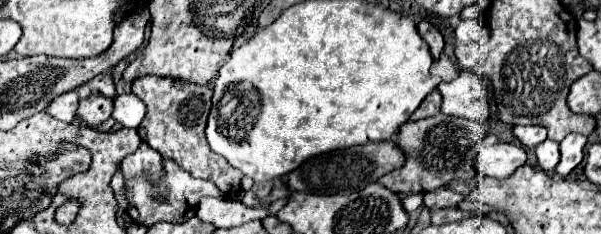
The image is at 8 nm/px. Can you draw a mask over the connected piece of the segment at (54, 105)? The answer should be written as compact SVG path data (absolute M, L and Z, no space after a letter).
M70 91L70 93L62 93L58 95L48 107L46 111L64 121L64 123L72 123L74 121L74 115L76 115L76 109L78 109L78 93L76 91Z

